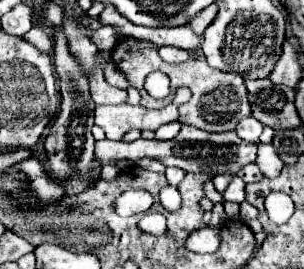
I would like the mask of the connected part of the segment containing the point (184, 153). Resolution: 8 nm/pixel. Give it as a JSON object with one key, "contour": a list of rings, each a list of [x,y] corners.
{"contour":[[[182,125],[180,133],[172,139],[172,141],[144,141],[138,139],[134,143],[124,143],[124,141],[96,141],[96,159],[100,161],[100,165],[112,163],[112,161],[120,161],[120,159],[128,159],[130,165],[136,165],[138,159],[142,157],[150,157],[160,161],[166,167],[180,167],[184,171],[190,173],[210,173],[210,175],[218,175],[218,173],[238,173],[244,165],[254,163],[256,159],[256,143],[248,143],[244,139],[240,139],[234,131],[228,133],[208,133],[202,129],[194,129],[192,125]]]}

